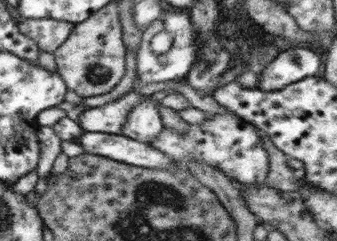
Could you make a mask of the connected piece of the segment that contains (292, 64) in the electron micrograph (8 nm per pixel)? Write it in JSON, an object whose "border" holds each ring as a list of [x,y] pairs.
{"border":[[[289,48],[280,52],[275,60],[259,74],[256,89],[275,91],[307,76],[321,72],[321,61],[312,48]]]}

